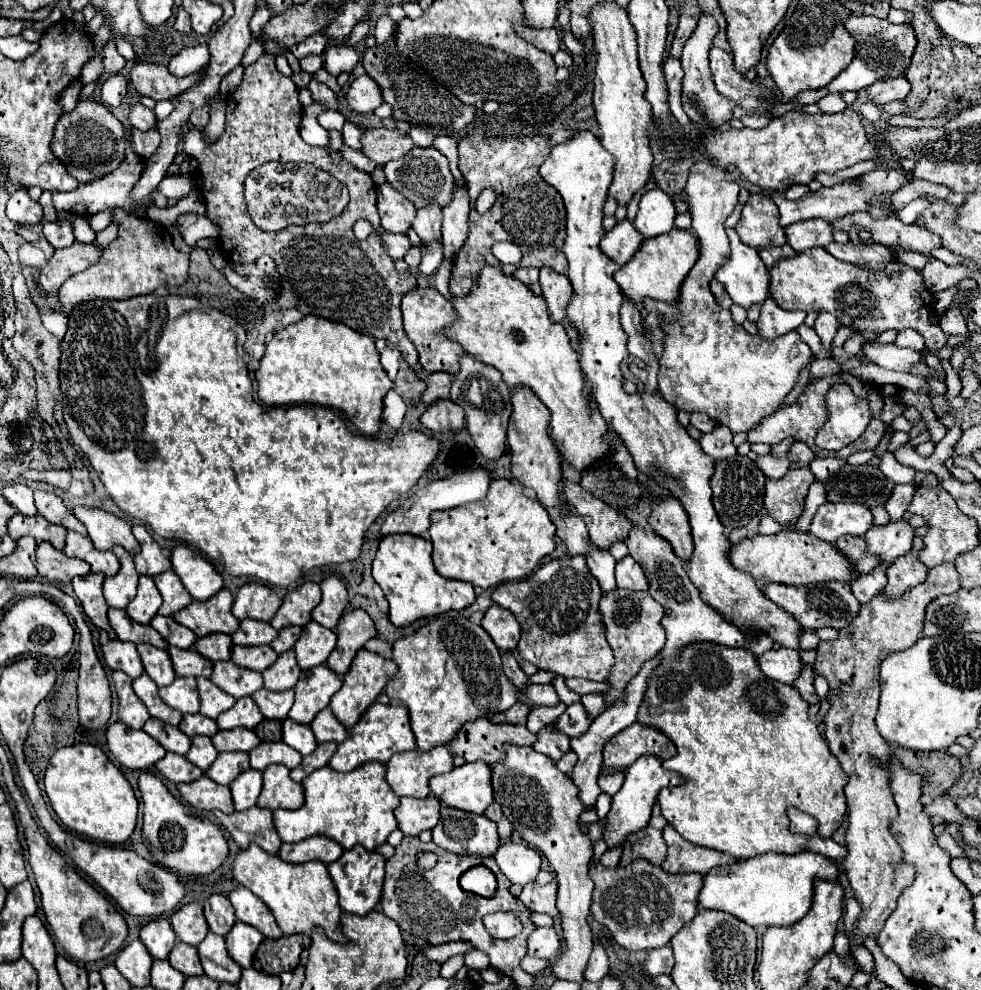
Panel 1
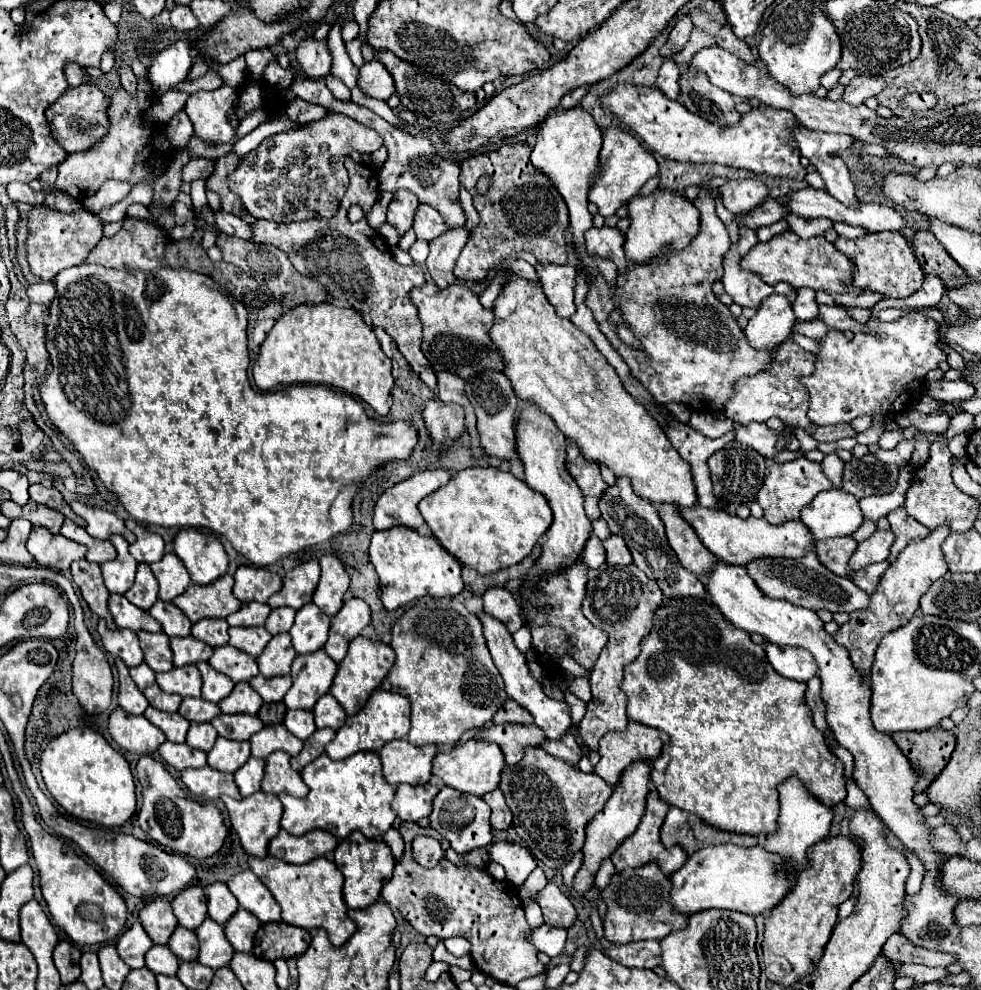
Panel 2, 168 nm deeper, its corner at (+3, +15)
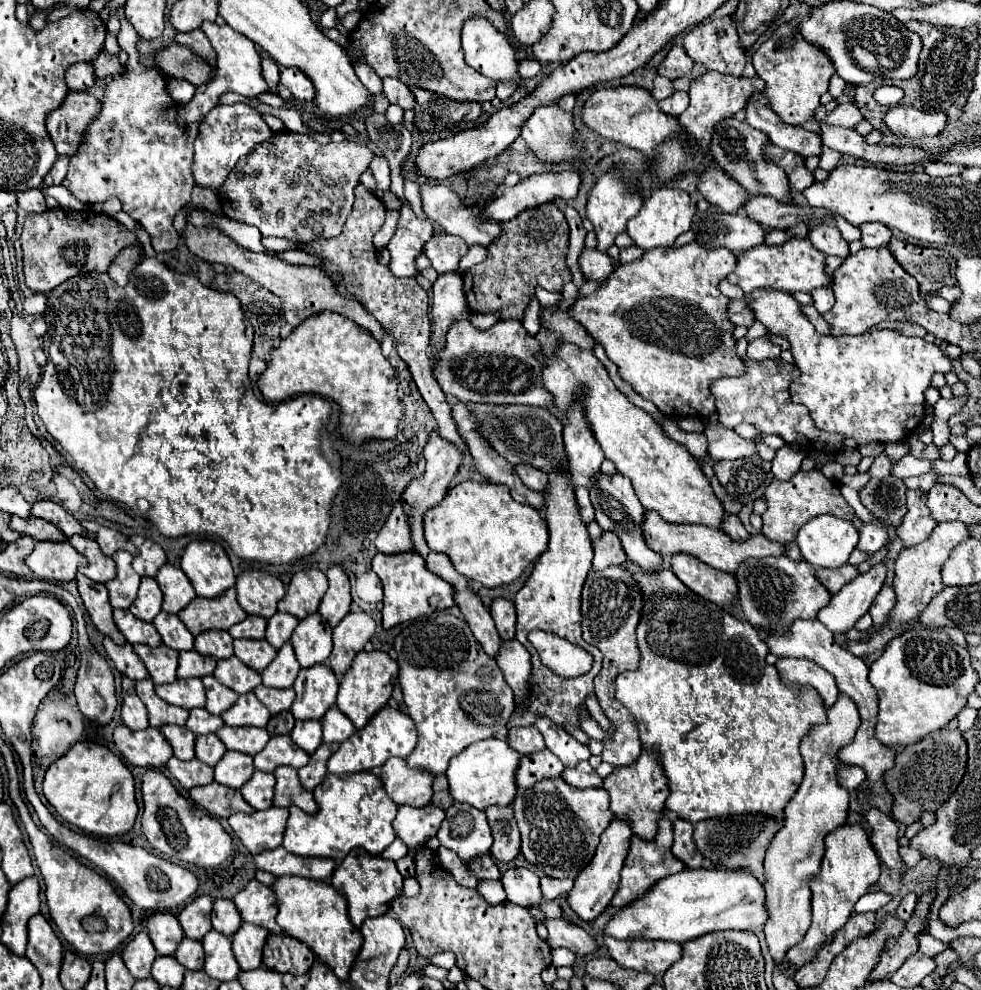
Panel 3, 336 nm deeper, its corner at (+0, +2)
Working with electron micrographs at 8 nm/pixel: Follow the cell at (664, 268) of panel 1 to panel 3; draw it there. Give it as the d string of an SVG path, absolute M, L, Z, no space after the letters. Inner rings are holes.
M663 186L663 188L653 190L643 200L643 206L641 206L639 214L633 220L629 220L627 232L633 238L635 246L641 248L641 250L653 250L653 248L661 248L661 246L671 246L677 236L681 236L683 232L687 232L691 228L695 212L697 212L697 206L695 206L695 202L691 200L691 196L685 190Z

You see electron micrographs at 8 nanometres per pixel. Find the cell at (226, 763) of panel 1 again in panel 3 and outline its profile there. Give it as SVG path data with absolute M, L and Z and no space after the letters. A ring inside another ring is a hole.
M225 752L225 756L215 766L215 782L229 786L229 788L241 788L255 772L253 758L243 752Z

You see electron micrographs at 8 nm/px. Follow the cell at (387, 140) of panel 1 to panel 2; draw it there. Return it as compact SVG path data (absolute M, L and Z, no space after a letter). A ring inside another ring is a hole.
M330 113L302 129L266 137L254 151L242 157L238 169L228 177L228 187L242 199L246 211L256 219L290 223L332 217L350 181L344 169L344 157L352 151L372 153L382 145L384 141L374 129L340 113Z

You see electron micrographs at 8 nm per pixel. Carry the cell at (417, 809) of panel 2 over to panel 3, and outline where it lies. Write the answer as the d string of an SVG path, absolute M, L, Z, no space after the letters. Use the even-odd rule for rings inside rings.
M427 804L423 808L399 806L393 828L397 838L401 838L409 848L419 848L437 834L443 818L445 812L433 804Z

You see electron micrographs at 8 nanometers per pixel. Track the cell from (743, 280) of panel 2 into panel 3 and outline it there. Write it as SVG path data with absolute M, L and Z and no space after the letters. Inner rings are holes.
M753 292L749 294L749 308L755 312L755 320L767 326L771 334L781 334L791 342L791 352L795 366L799 368L799 378L791 384L791 400L807 406L813 424L819 430L843 434L853 438L857 446L871 442L897 442L907 440L911 430L925 418L925 390L931 384L935 372L947 374L951 370L951 360L925 338L907 338L895 330L875 330L861 336L821 336L815 326L801 314L801 306L787 292Z

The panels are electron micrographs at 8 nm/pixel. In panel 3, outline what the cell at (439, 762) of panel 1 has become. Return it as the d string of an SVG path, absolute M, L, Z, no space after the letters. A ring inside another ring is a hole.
M389 758L381 766L379 778L383 782L387 796L397 806L407 804L407 806L423 808L431 802L433 776L423 772L423 770L409 768L405 764L405 760L401 760L401 758Z

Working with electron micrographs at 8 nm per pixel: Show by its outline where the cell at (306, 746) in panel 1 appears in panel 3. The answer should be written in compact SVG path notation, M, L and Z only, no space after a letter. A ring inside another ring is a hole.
M297 722L291 738L301 750L313 754L321 746L321 722Z

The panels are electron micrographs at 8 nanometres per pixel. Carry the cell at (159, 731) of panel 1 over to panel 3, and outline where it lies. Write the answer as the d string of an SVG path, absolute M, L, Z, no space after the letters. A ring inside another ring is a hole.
M163 726L159 730L171 744L175 758L179 760L195 758L195 734L191 730L187 730L185 726Z

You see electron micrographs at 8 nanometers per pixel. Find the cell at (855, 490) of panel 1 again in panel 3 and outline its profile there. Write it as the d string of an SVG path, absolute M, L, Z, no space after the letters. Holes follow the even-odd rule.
M887 476L883 480L869 480L861 490L861 502L879 520L891 526L899 526L903 514L907 512L905 484L899 478Z

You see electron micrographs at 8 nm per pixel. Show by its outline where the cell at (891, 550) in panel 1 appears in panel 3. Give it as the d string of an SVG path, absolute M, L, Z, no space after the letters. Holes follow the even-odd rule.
M883 564L871 566L867 574L859 574L851 584L837 592L829 606L819 610L817 620L823 622L835 634L847 634L855 622L869 610L875 596L885 582L887 570Z

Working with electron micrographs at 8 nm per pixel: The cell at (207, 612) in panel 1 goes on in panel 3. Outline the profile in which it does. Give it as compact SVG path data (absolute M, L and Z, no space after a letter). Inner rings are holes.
M229 588L217 598L195 598L177 614L187 630L197 636L205 630L227 630L233 624L247 618L247 614L237 604L235 588Z

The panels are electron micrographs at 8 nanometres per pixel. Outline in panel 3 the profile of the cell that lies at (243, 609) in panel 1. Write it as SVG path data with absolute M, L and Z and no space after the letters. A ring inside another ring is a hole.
M247 570L237 578L239 606L253 616L271 618L277 612L277 602L285 596L283 582L267 572Z

